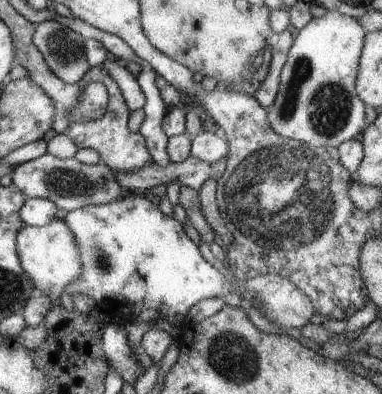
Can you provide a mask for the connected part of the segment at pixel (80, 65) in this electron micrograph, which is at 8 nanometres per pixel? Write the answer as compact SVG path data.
M55 20L41 22L33 34L34 44L46 64L65 83L77 83L91 68L86 61L84 40Z

